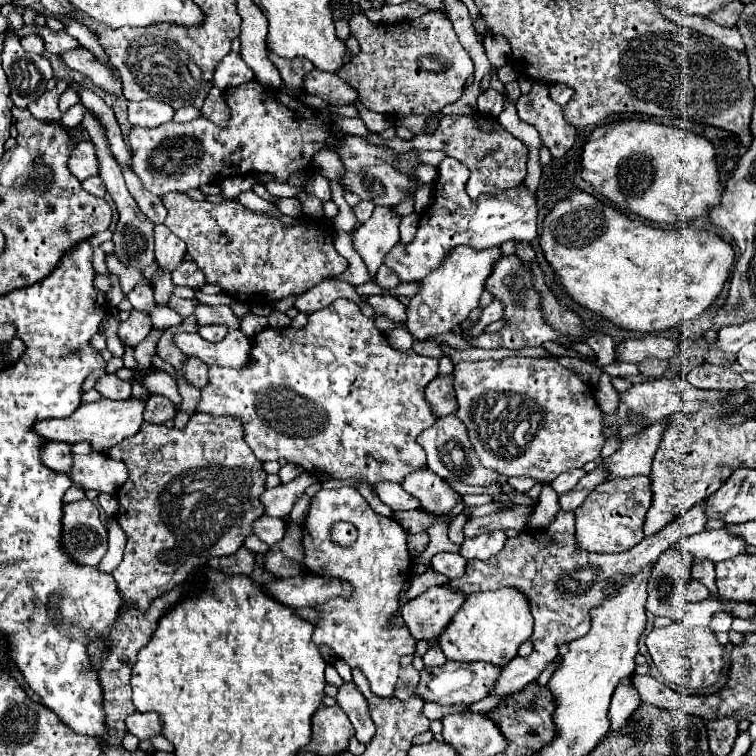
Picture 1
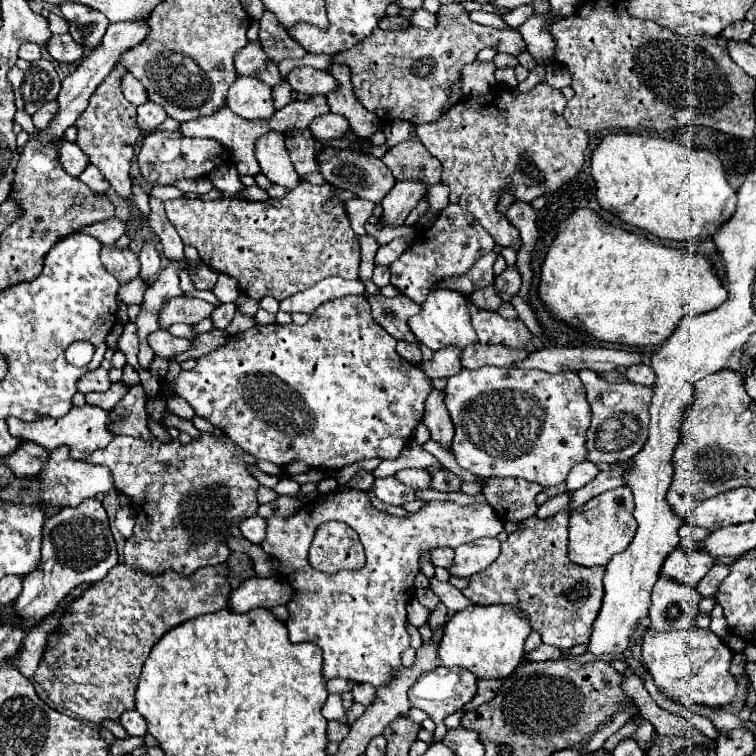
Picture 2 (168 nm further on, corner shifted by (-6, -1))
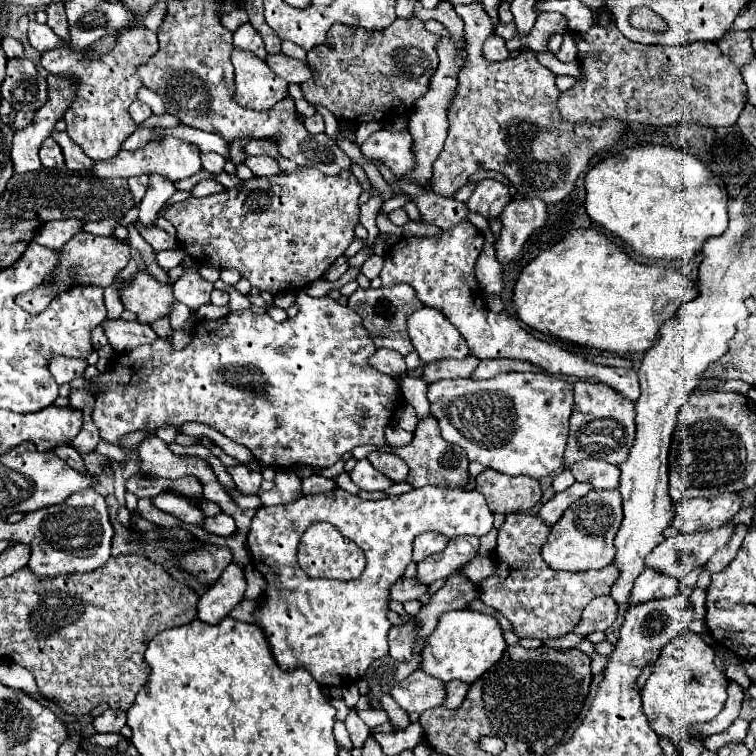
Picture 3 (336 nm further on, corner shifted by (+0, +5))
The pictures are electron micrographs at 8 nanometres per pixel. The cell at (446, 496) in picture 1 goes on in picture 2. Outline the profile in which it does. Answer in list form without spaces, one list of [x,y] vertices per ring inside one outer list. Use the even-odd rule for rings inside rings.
[[[411,468],[409,470],[399,470],[395,474],[395,478],[401,480],[405,486],[409,486],[413,490],[429,488],[429,480],[431,480],[431,476],[429,476],[427,470],[411,470]]]

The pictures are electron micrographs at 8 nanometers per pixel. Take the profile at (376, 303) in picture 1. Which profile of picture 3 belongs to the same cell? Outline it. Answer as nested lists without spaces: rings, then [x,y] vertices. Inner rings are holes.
[[[399,284],[393,288],[381,286],[377,290],[357,288],[349,296],[349,306],[361,314],[363,326],[373,334],[373,342],[377,348],[391,348],[391,350],[401,352],[403,356],[407,356],[413,350],[413,344],[411,344],[409,334],[407,334],[407,316],[411,316],[423,304],[417,300],[417,296],[409,284]]]

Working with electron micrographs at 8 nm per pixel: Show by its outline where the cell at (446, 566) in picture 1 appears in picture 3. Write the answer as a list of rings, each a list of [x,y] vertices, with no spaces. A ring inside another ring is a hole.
[[[429,532],[429,534],[417,536],[415,542],[413,542],[413,560],[421,562],[421,560],[425,560],[425,558],[429,558],[429,556],[445,550],[447,542],[449,542],[449,538],[445,538],[443,534]]]

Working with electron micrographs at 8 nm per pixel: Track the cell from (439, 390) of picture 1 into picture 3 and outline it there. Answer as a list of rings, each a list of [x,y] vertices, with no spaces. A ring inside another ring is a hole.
[[[431,414],[417,424],[413,442],[407,446],[393,448],[393,454],[403,458],[411,466],[407,482],[411,482],[415,488],[427,486],[427,484],[443,486],[443,488],[465,488],[465,484],[469,480],[469,476],[467,476],[469,460],[465,458],[465,454],[462,454],[459,447],[449,444],[442,438],[441,428],[439,428],[437,420],[431,418]]]

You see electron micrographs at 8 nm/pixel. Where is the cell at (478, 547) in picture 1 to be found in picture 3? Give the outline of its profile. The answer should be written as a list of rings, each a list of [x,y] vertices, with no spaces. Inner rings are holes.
[[[457,536],[451,538],[447,548],[441,554],[433,554],[417,564],[417,580],[431,584],[441,578],[449,578],[449,574],[461,570],[467,562],[471,562],[479,552],[477,536]]]

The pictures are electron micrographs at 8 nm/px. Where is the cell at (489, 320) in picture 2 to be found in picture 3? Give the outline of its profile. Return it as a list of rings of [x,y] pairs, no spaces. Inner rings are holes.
[[[461,220],[459,224],[441,230],[437,236],[429,238],[416,238],[404,240],[401,238],[393,244],[385,254],[385,266],[381,270],[383,286],[395,286],[395,284],[409,284],[413,286],[417,298],[433,308],[441,308],[447,318],[461,330],[463,338],[467,340],[467,346],[473,356],[485,360],[485,358],[517,358],[517,360],[529,360],[537,366],[541,366],[545,372],[551,374],[567,374],[577,376],[581,380],[599,380],[609,386],[613,386],[617,392],[625,394],[629,400],[639,398],[639,378],[633,368],[607,368],[591,364],[567,350],[563,350],[557,344],[549,344],[545,340],[535,338],[531,332],[527,332],[521,322],[515,316],[509,316],[507,312],[495,314],[487,310],[479,296],[479,286],[473,274],[473,266],[477,256],[483,250],[483,234],[481,230],[471,224],[469,220]]]

